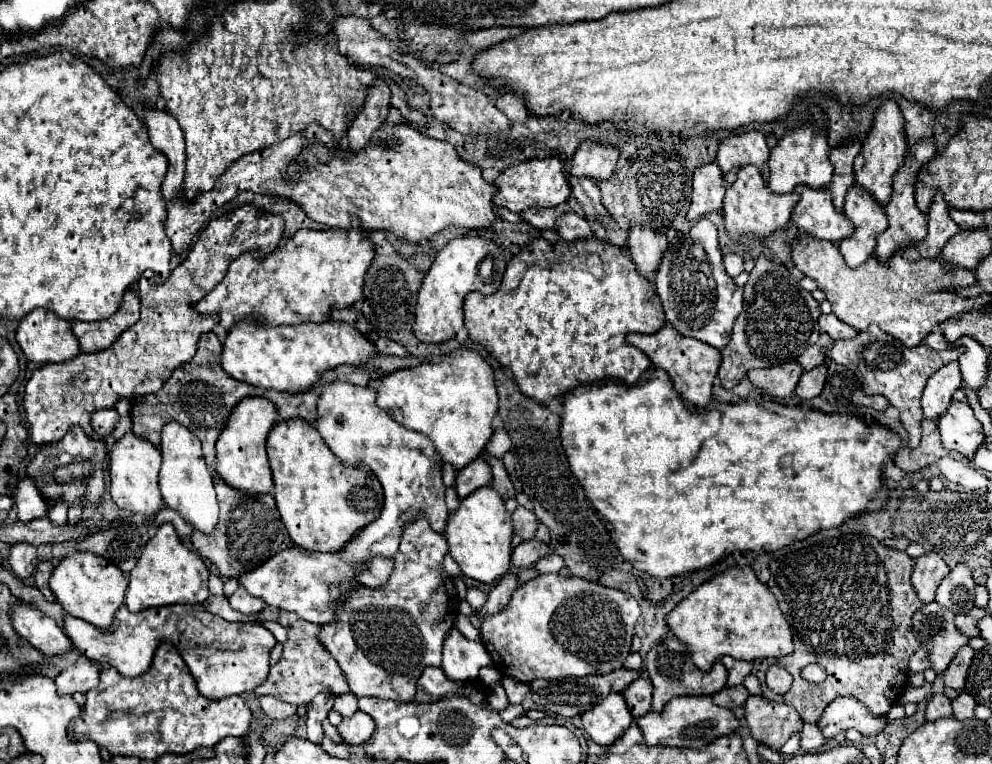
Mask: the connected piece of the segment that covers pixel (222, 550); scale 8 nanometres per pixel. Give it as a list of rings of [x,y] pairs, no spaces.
[[[214,479],[218,505],[220,505],[220,521],[212,535],[204,535],[200,531],[192,533],[192,545],[200,557],[210,559],[222,577],[240,577],[242,573],[256,569],[266,563],[272,555],[278,553],[284,541],[284,525],[280,521],[280,513],[276,509],[272,495],[252,495],[242,493],[228,487],[222,479]]]

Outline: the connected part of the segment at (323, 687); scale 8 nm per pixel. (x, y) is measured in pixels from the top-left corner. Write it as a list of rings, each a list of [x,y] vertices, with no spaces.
[[[280,611],[278,623],[288,629],[288,641],[284,643],[282,657],[276,665],[270,667],[268,679],[254,689],[254,693],[260,695],[272,695],[280,701],[286,701],[290,705],[308,705],[318,693],[328,691],[332,695],[344,695],[350,693],[350,687],[346,685],[346,677],[342,677],[342,669],[338,669],[338,663],[330,653],[326,653],[326,647],[320,643],[320,627],[314,623],[308,623],[300,619],[296,613]]]

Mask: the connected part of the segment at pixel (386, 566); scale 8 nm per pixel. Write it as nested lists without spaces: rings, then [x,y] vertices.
[[[374,557],[374,561],[370,561],[368,569],[358,573],[358,581],[366,587],[372,589],[380,589],[382,585],[386,585],[386,581],[390,579],[394,571],[394,559],[386,559],[386,557]]]

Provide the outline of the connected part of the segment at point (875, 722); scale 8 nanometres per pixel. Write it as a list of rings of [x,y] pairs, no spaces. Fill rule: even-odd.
[[[854,697],[834,699],[818,719],[818,729],[826,739],[832,739],[838,731],[852,727],[864,735],[876,735],[886,727],[886,721],[884,717],[868,713],[868,709]]]

